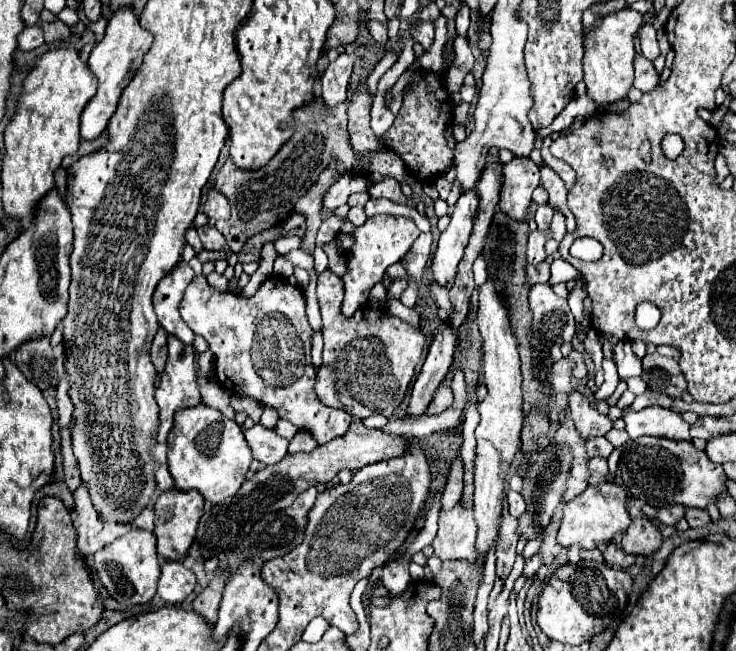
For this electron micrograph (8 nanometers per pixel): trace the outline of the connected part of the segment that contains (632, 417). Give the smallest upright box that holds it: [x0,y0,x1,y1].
[624,406,692,442]

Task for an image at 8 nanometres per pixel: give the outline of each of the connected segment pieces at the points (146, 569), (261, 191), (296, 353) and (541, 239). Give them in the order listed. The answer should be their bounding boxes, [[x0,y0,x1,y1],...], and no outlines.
[[94,526,160,606],[214,98,436,252],[180,274,352,444],[526,228,548,264]]

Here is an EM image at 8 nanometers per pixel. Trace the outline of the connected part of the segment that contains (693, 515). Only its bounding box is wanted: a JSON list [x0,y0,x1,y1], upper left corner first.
[686,508,712,528]

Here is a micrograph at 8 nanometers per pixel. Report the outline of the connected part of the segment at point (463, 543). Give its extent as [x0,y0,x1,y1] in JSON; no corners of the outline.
[432,506,476,560]

